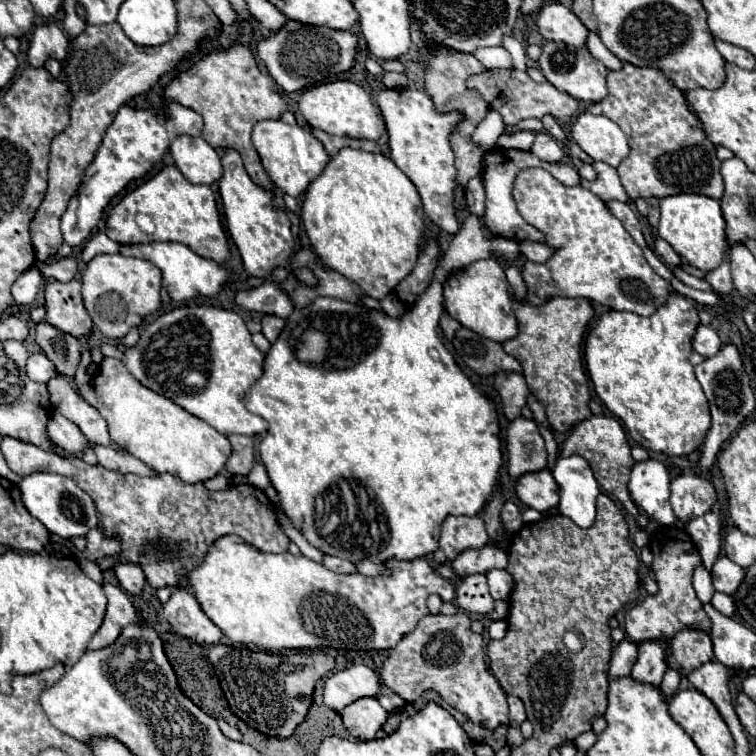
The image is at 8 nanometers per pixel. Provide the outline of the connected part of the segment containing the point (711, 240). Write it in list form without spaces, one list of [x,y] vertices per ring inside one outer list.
[[[681,193],[661,199],[661,221],[659,221],[659,237],[665,239],[681,257],[683,263],[697,267],[701,271],[717,269],[727,251],[727,235],[725,235],[725,219],[721,213],[721,205],[717,199],[693,193]]]

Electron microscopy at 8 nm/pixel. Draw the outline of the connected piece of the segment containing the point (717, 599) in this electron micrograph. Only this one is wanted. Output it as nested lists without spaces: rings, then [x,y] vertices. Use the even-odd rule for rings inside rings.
[[[715,591],[713,599],[711,599],[711,605],[713,605],[719,613],[723,613],[723,615],[727,615],[727,617],[731,617],[733,611],[735,611],[733,597],[727,595],[727,593],[719,593],[719,591]]]

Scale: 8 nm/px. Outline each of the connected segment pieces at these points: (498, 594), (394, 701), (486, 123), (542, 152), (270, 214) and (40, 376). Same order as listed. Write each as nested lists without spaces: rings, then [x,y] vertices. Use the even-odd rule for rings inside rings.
[[[491,569],[485,575],[487,575],[491,597],[507,601],[507,593],[511,593],[511,589],[513,589],[511,575],[507,571],[503,571],[503,569]]]
[[[393,693],[393,695],[379,695],[377,699],[379,699],[379,703],[381,703],[387,711],[399,711],[399,709],[403,707],[403,703],[405,703],[397,693]]]
[[[489,109],[489,111],[487,111],[487,117],[485,117],[485,119],[477,125],[477,129],[473,131],[473,141],[475,141],[475,145],[479,145],[483,151],[491,151],[503,131],[505,131],[505,123],[503,123],[501,115],[499,115],[495,109]]]
[[[545,131],[535,133],[535,143],[531,147],[531,153],[537,155],[541,161],[547,161],[547,163],[561,161],[561,157],[563,157],[563,149],[559,147],[559,143]]]
[[[227,149],[221,161],[223,177],[219,179],[219,193],[223,199],[229,235],[243,257],[245,269],[249,271],[249,275],[267,277],[275,265],[289,267],[289,257],[293,255],[293,235],[287,215],[283,215],[283,211],[273,211],[271,191],[261,189],[251,181],[241,163],[241,155],[235,149]]]
[[[39,351],[39,353],[33,353],[29,359],[27,359],[27,375],[33,379],[33,381],[43,381],[47,383],[51,377],[57,375],[55,371],[55,365],[51,363],[51,359]]]

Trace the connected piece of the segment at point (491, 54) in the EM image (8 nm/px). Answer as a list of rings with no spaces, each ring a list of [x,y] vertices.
[[[485,47],[477,49],[473,53],[487,69],[509,69],[511,67],[511,55],[505,47]]]

